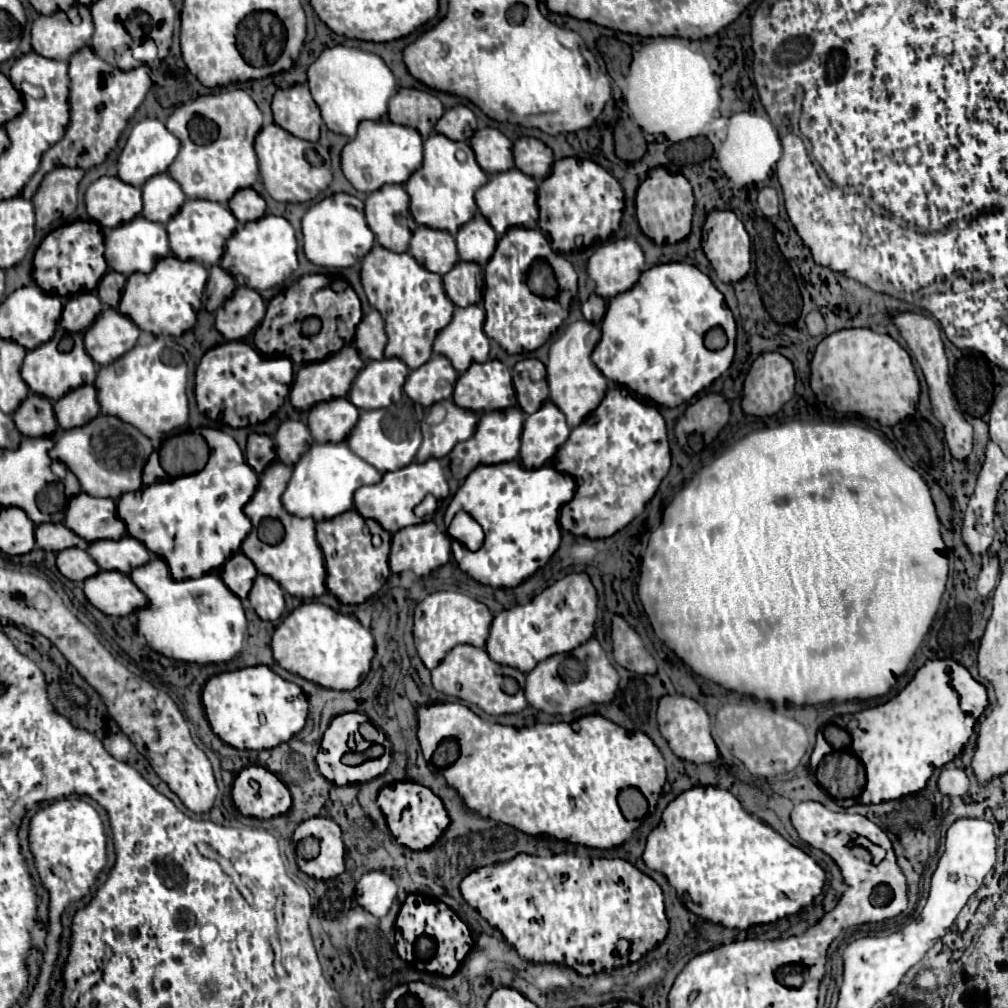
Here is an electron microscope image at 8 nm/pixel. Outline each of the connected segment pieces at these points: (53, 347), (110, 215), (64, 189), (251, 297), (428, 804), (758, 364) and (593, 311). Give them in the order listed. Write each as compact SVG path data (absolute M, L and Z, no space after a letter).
M60 329L48 343L28 351L26 359L24 359L24 365L22 365L22 379L26 381L30 391L34 391L38 395L44 395L50 401L56 401L56 399L64 397L70 389L94 383L94 379L96 379L96 365L84 351L82 335L66 333L66 337L72 341L72 347L68 351L60 351L58 349L62 337L64 337L64 331Z
M100 177L86 191L88 215L100 227L118 227L142 211L140 189L120 181L118 177Z
M56 167L40 183L32 197L36 211L36 227L44 229L60 217L68 217L76 209L78 183L84 177L80 167Z
M238 287L216 311L216 329L228 341L246 339L266 313L264 299L250 287Z
M398 781L398 783L386 785L378 793L378 807L382 809L396 841L414 851L420 851L422 845L432 845L450 823L442 801L428 787L414 781Z
M764 353L752 363L752 367L744 379L742 409L748 415L756 415L756 417L774 415L794 395L794 383L796 383L796 377L794 377L792 363L788 359L784 359L784 355L780 355L780 353Z
M592 293L590 299L582 305L582 315L592 325L600 325L604 313L606 313L606 301L600 299L600 295L596 295L596 293Z

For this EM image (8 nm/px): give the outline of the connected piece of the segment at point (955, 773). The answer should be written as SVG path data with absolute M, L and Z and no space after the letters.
M943 767L938 777L938 791L948 797L964 795L968 791L968 777L956 767Z

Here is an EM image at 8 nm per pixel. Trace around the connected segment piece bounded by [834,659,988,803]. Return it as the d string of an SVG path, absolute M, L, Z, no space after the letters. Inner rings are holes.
M934 659L926 661L914 675L914 679L888 703L864 709L854 715L840 715L834 717L834 723L842 729L846 729L852 735L852 753L864 763L866 767L866 787L862 791L862 803L882 803L890 799L898 799L902 795L910 795L916 791L922 791L926 781L930 779L932 771L950 763L966 745L974 731L976 719L982 715L982 711L988 705L986 687L978 683L964 665L956 661L944 661ZM870 711L882 711L878 717L870 717Z

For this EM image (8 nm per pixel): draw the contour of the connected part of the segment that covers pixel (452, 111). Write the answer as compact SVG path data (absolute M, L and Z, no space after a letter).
M466 105L450 107L440 117L440 123L436 123L434 131L440 135L448 135L448 139L468 141L476 131L476 115Z

